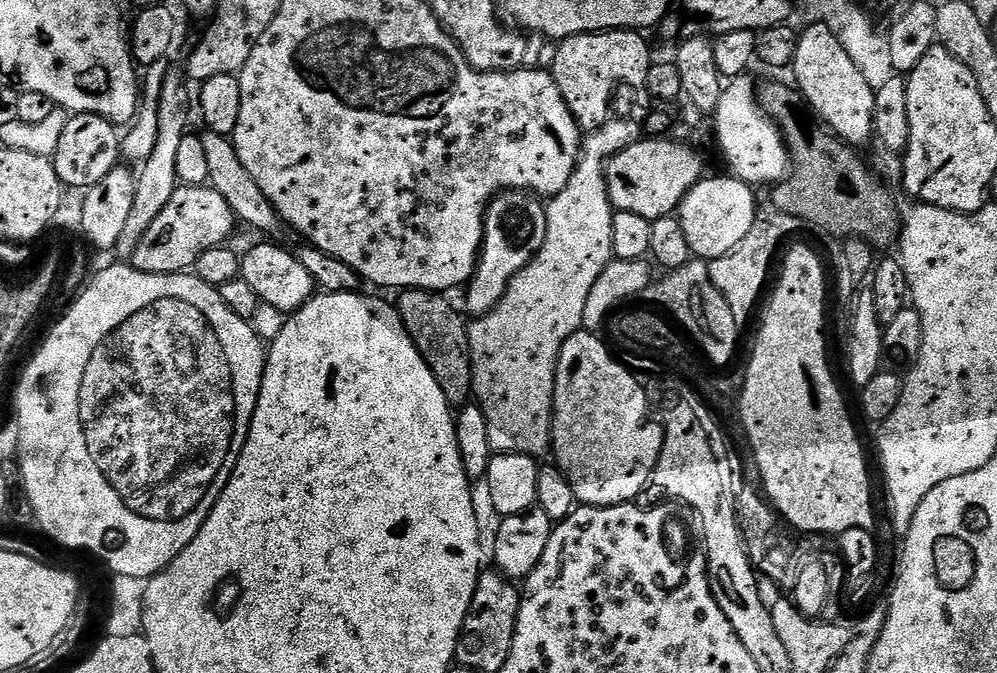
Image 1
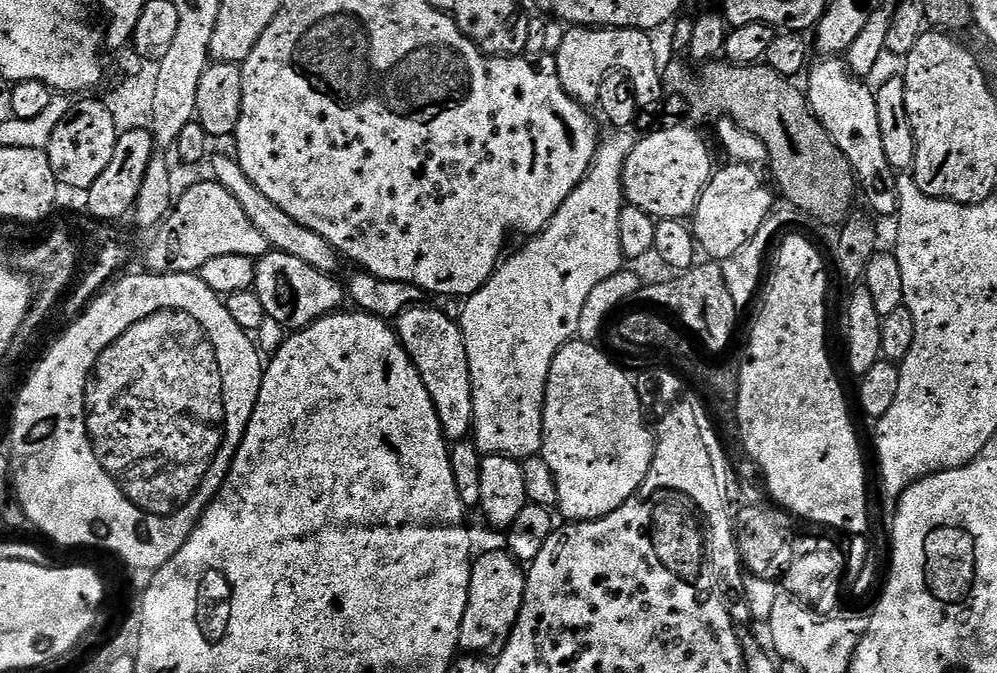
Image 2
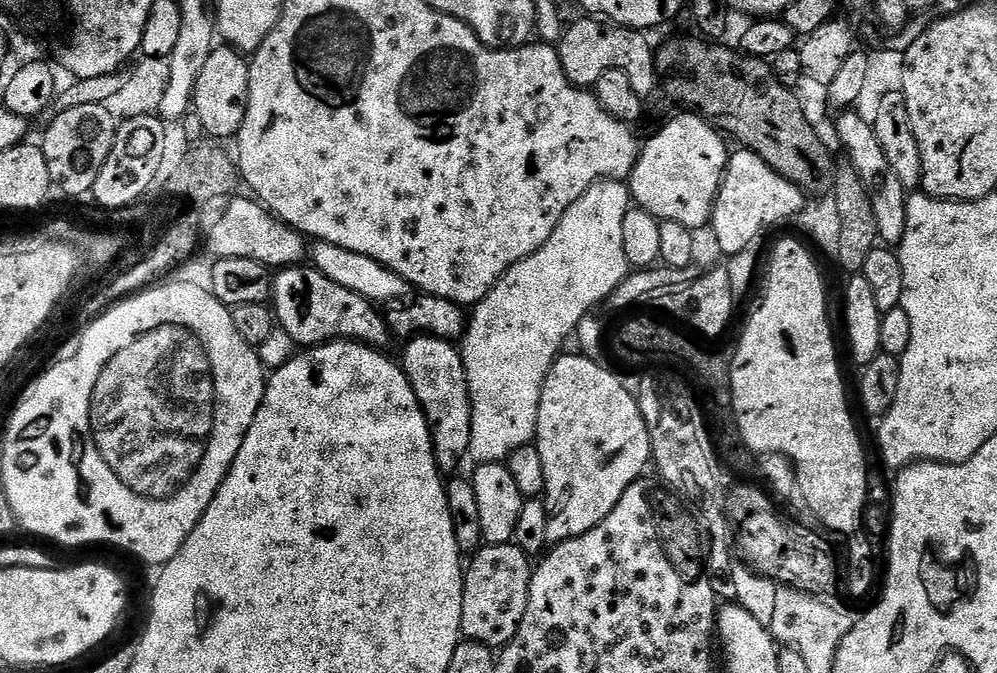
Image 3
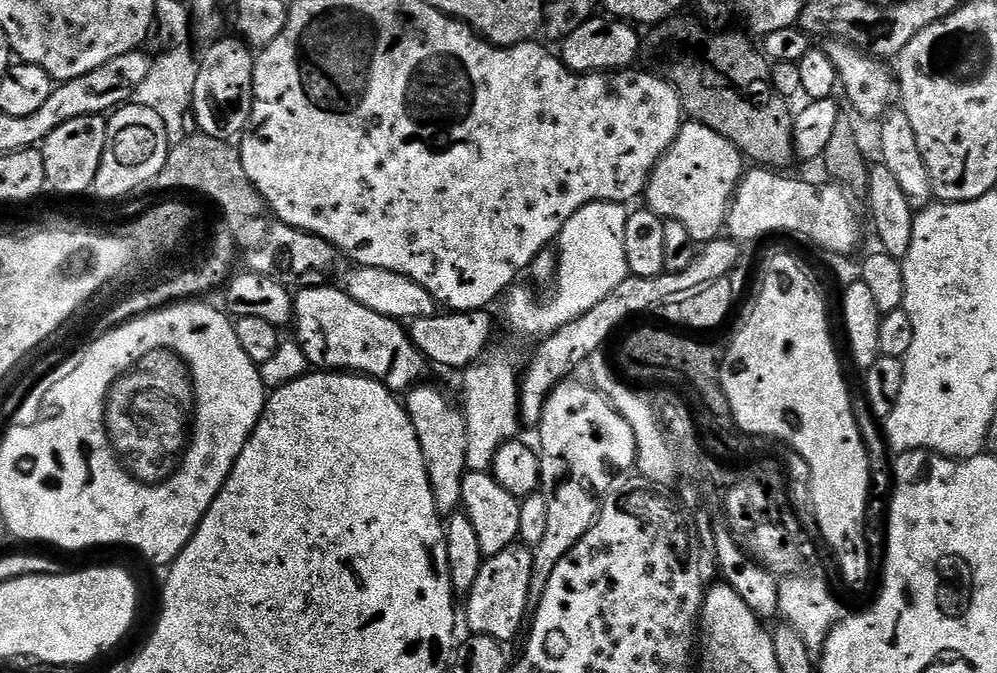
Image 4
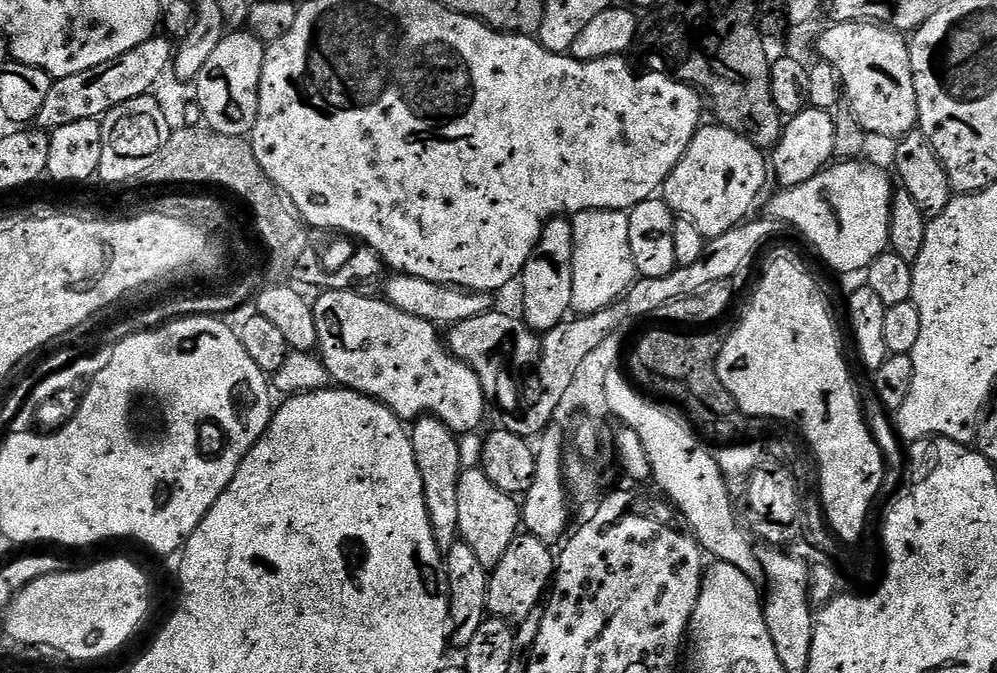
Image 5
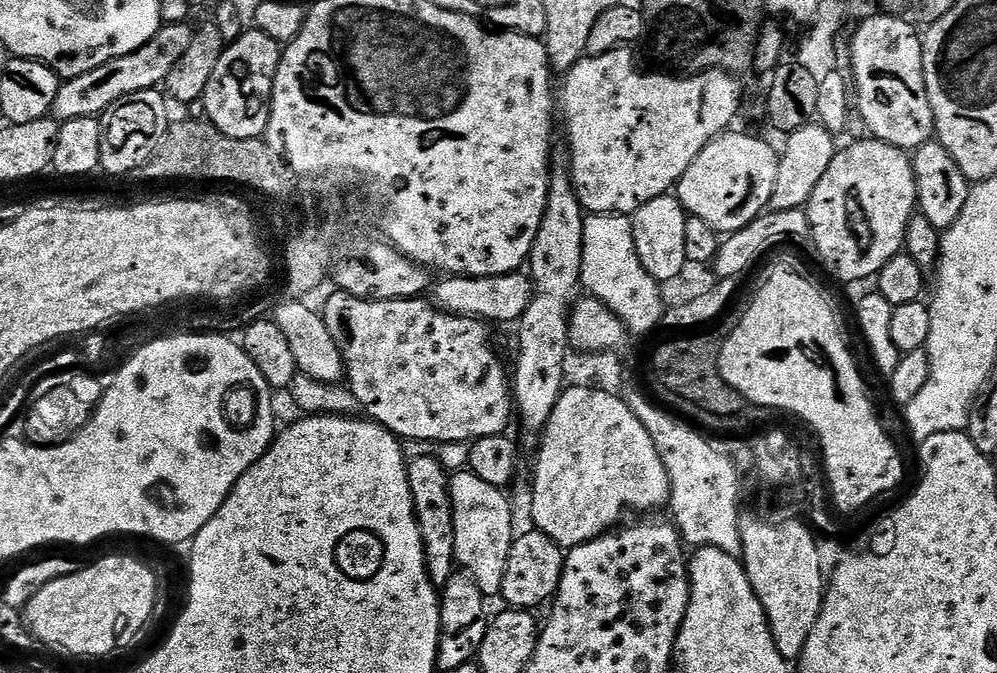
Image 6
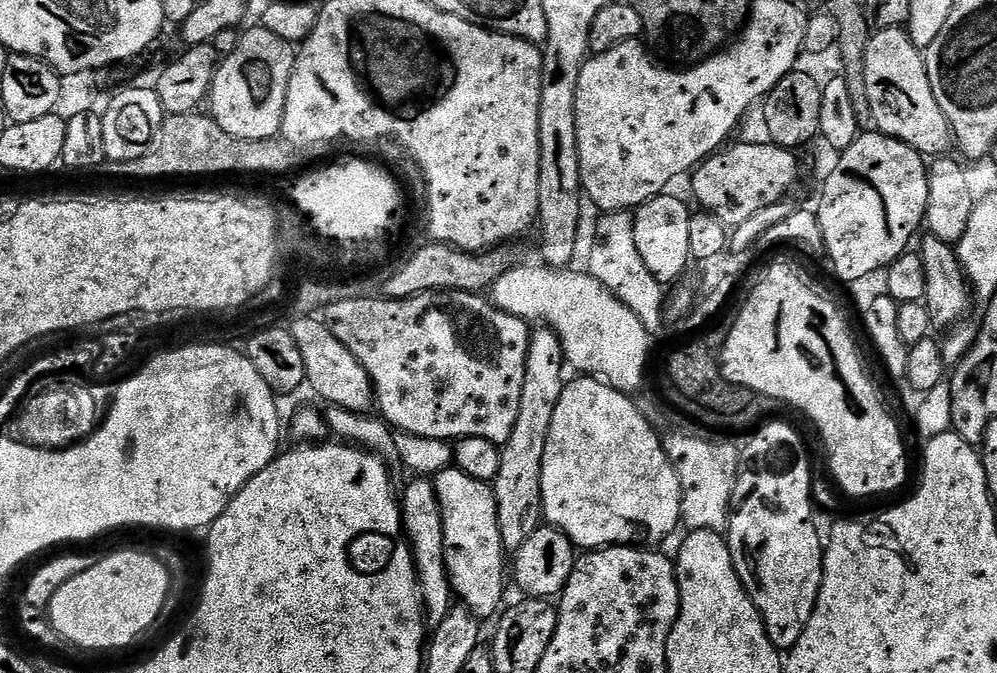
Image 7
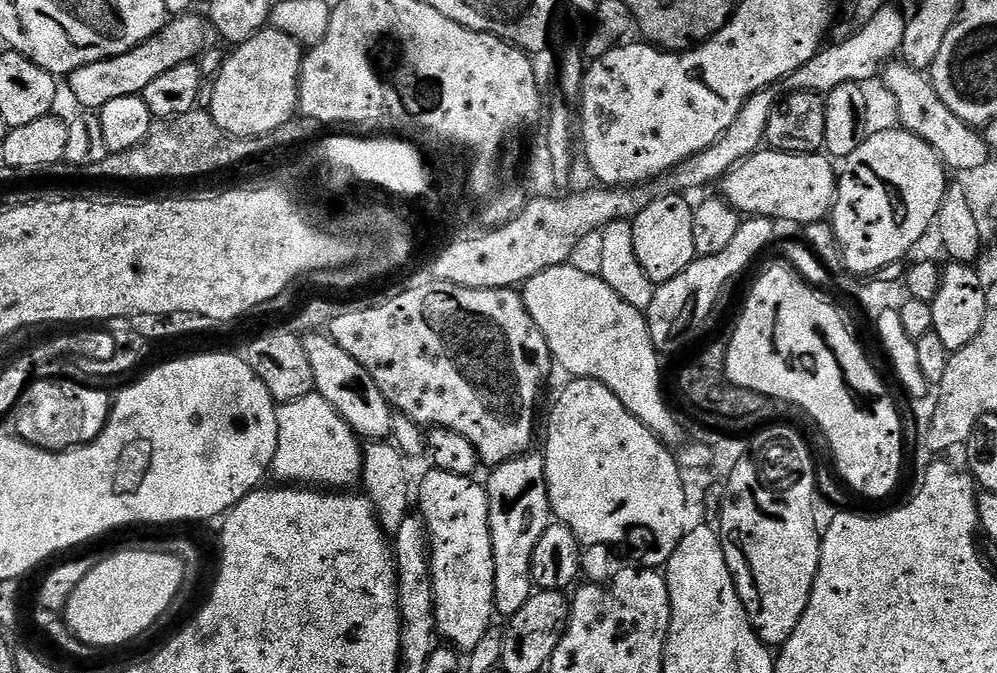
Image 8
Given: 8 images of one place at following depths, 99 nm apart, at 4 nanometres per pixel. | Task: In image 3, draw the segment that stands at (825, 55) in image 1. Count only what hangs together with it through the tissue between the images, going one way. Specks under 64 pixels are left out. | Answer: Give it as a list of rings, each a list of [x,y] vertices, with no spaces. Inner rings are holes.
[[[855,110],[845,111],[835,118],[837,118],[836,136],[840,139],[845,154],[848,155],[847,163],[855,168],[873,204],[879,239],[888,246],[899,245],[900,239],[906,234],[906,206],[910,195],[909,189],[902,186],[898,174],[894,174],[894,169],[890,167],[886,154],[882,154],[882,146],[869,121],[860,117]]]

